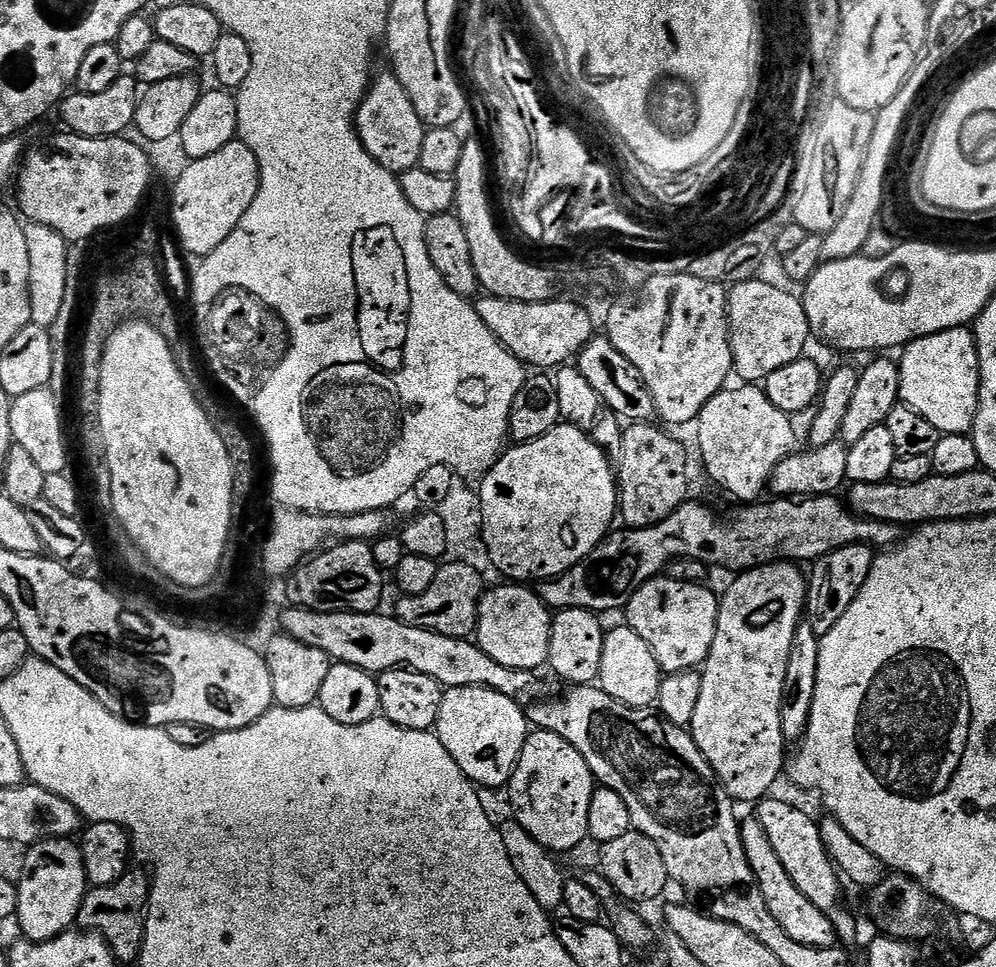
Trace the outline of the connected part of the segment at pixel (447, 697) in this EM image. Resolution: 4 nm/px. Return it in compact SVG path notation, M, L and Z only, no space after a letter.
M450 688L445 691L434 729L436 737L442 746L446 746L450 758L454 758L472 783L481 789L503 789L518 766L522 746L530 735L528 717L520 706L493 688Z

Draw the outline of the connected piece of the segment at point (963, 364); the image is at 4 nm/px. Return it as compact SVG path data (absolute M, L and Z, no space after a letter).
M965 326L923 336L903 345L900 354L898 363L902 403L922 414L926 422L938 426L943 435L971 433L980 401L980 359L973 329Z

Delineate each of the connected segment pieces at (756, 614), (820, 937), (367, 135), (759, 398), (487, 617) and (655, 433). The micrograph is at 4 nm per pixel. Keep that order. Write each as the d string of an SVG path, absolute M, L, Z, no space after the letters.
M769 562L739 573L740 576L719 597L720 613L714 634L714 646L710 646L708 659L702 665L702 695L694 709L692 737L702 754L716 771L716 779L733 801L759 802L769 795L780 771L785 771L786 741L782 734L782 686L786 682L786 662L790 662L790 650L796 627L802 622L808 599L808 581L795 563Z
M759 819L744 820L740 826L740 837L746 858L752 867L752 873L756 876L759 895L764 897L764 905L768 908L768 915L774 917L778 926L786 930L786 934L794 942L802 942L806 946L815 948L830 948L837 943L838 937L828 917L794 882L790 882L790 874L778 862L778 854L774 854L774 846L770 846L770 838L766 838L766 830L760 825Z
M394 74L387 75L377 75L368 85L368 92L356 109L355 122L362 146L383 168L399 174L419 165L426 126L418 118L418 110L414 110L414 102L410 102L410 94L406 94L402 82Z
M740 386L744 388L725 387L723 392L714 394L706 406L702 406L700 415L694 421L696 444L700 447L700 460L708 471L708 476L724 492L729 492L736 502L756 502L768 488L768 479L772 472L786 457L797 451L798 443L793 435L789 413L778 410L774 402L760 386Z
M504 582L501 588L489 587L480 597L480 613L474 633L475 643L479 644L487 656L494 658L507 668L517 668L523 672L543 669L548 662L548 651L550 650L550 630L552 629L553 613L547 604L540 599L531 587L521 586L516 582Z
M632 422L624 429L622 454L618 461L618 516L627 527L649 528L674 514L689 499L688 452L659 423Z

